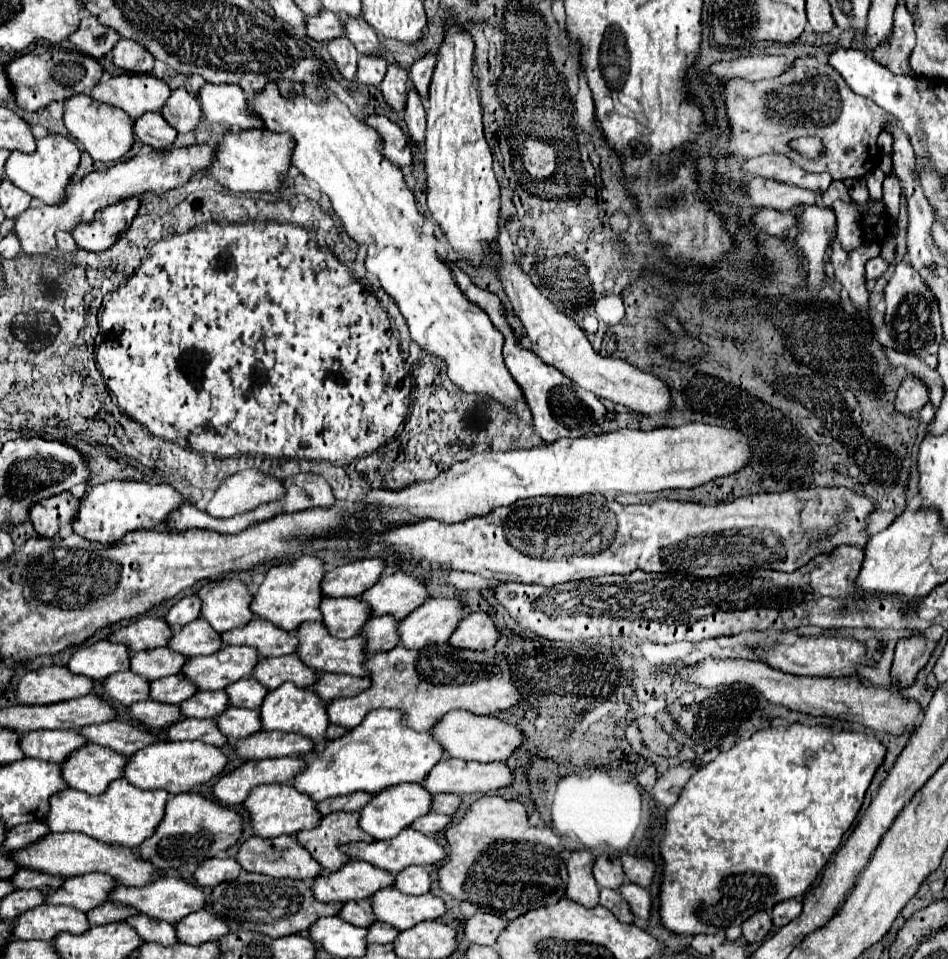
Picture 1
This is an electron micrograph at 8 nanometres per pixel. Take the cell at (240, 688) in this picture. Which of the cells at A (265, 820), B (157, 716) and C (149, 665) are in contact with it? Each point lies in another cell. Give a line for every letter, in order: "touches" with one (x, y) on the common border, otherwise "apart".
A: apart
B: apart
C: apart

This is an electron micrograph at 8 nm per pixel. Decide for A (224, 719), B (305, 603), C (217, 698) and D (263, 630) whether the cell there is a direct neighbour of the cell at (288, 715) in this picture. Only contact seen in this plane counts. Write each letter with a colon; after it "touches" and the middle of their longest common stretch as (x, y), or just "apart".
A: touches (259, 719)
B: apart
C: apart
D: apart

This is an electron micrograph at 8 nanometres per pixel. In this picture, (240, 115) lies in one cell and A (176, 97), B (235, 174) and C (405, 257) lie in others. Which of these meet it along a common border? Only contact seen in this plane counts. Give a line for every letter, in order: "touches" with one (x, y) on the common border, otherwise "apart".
A: touches (201, 105)
B: touches (247, 128)
C: touches (257, 113)

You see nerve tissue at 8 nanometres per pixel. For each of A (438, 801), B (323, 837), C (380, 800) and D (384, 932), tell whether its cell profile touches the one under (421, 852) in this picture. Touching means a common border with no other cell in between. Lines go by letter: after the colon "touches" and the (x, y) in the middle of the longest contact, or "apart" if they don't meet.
A: apart
B: touches (349, 843)
C: touches (394, 836)
D: apart

